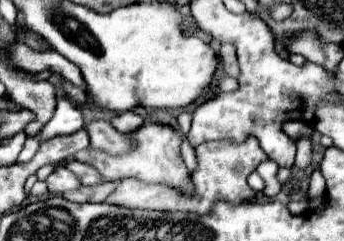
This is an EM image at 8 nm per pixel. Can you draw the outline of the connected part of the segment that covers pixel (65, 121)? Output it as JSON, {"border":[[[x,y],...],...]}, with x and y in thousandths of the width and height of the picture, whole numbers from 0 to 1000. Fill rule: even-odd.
{"border":[[[174,402],[157,485],[105,560],[76,568],[76,593],[70,593],[70,618],[52,651],[52,668],[87,668],[93,643],[110,627],[110,610],[128,585],[140,585],[151,568],[174,568],[174,560],[203,560],[203,552],[238,535],[238,519],[244,519],[244,502],[238,502],[233,452],[215,427],[203,427],[203,411]]]}

